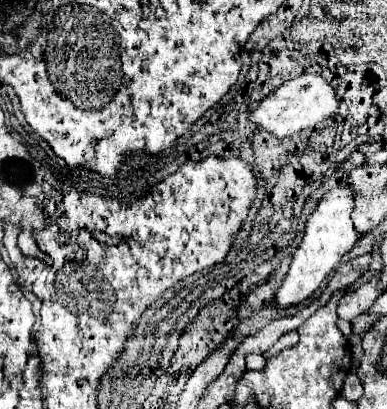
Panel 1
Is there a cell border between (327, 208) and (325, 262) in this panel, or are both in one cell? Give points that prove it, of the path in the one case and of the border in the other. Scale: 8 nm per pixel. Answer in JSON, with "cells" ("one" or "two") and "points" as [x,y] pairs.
{"cells":"one","points":[[331,235]]}

